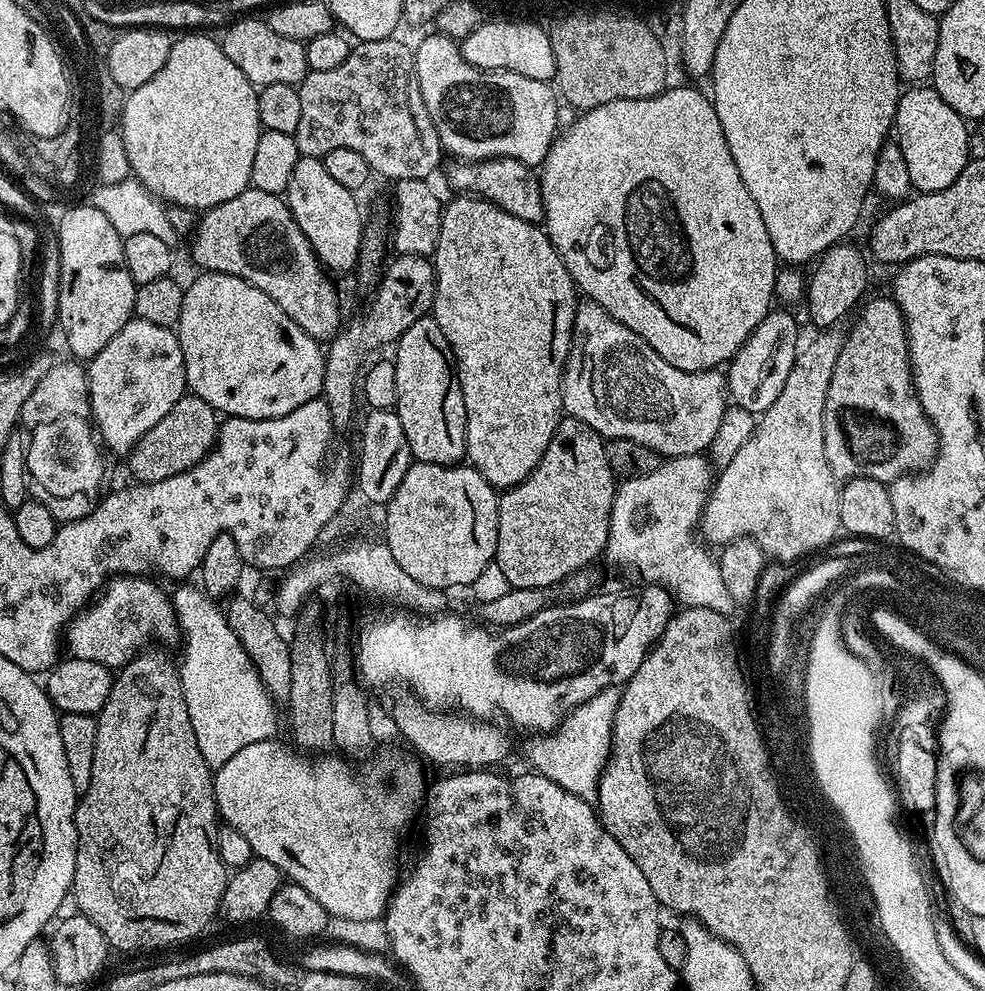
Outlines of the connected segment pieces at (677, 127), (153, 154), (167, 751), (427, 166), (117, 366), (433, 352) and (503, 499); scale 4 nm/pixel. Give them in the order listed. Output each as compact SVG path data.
M671 88L659 96L615 100L581 111L574 124L557 135L544 163L538 168L544 207L542 227L554 250L558 250L577 289L587 299L602 305L615 320L622 322L622 326L630 326L630 330L642 337L659 356L666 358L670 366L683 372L710 372L727 365L758 322L768 316L776 295L774 282L778 257L770 242L770 234L766 234L766 222L762 222L762 214L758 214L758 205L754 198L750 198L750 190L746 190L738 166L734 166L730 146L726 146L726 134L722 134L722 122L718 122L711 99L696 88Z
M184 34L181 36L184 36L181 40L173 39L170 58L166 62L166 66L162 66L162 70L158 70L158 74L154 74L154 78L150 78L150 82L146 82L146 86L138 86L127 93L122 113L122 127L124 126L122 141L124 152L129 158L131 175L139 180L140 184L159 201L193 210L207 210L222 202L230 202L230 198L242 194L242 190L246 190L251 185L250 166L254 166L254 149L258 146L258 138L262 131L258 118L258 102L256 101L258 92L246 78L246 74L242 74L242 70L238 70L238 66L234 66L234 62L230 62L230 58L226 58L226 54L220 49L219 39L211 40L208 37L211 35L208 34Z
M145 650L139 656L135 656L128 664L119 669L115 673L112 681L112 689L110 690L110 698L105 702L103 710L96 716L96 725L98 726L98 742L94 746L94 770L90 778L90 786L79 797L76 805L76 861L74 862L74 878L72 879L71 899L76 899L75 911L84 915L94 925L102 930L102 934L108 939L109 949L120 952L136 952L139 948L168 948L171 944L180 944L183 940L192 940L199 932L204 932L208 928L208 923L220 912L220 900L224 897L224 891L228 885L228 877L230 870L222 862L222 858L218 854L218 834L221 825L218 823L218 813L216 811L216 796L212 792L213 769L208 767L206 758L202 758L202 750L198 750L198 738L194 738L194 726L190 726L190 710L186 710L186 702L182 694L182 682L180 681L180 673L174 660L171 660L164 652L152 652L153 650Z
M396 39L361 40L342 66L334 66L334 70L309 71L300 81L302 118L298 122L295 138L301 156L322 158L330 154L330 150L346 146L346 150L358 150L358 154L362 154L362 158L366 158L372 167L373 173L377 177L385 176L389 182L428 180L431 177L431 172L439 166L442 157L440 135L426 110L426 102L422 102L415 51Z
M133 318L98 350L96 356L87 361L86 371L89 384L89 406L92 408L92 419L95 431L102 441L103 447L109 452L117 452L120 458L127 457L132 448L146 432L162 422L170 410L174 410L174 402L186 395L188 383L182 358L182 346L173 329L166 326L154 326L154 322L146 322Z
M431 315L422 316L401 334L394 349L398 374L398 398L394 411L398 414L398 422L402 422L402 430L406 434L406 442L410 442L413 457L425 464L461 463L466 456L466 406L462 402L460 379L456 376L456 360L452 357L450 342L446 342L446 334L442 334L442 326L438 326Z
M565 415L546 446L538 466L520 484L515 484L499 497L498 546L495 564L506 574L509 588L551 589L551 584L567 581L574 572L589 567L591 560L601 559L608 545L612 503L618 487L604 449L606 440L586 422Z

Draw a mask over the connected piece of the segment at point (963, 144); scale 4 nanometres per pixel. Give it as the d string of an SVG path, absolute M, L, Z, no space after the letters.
M912 86L901 91L900 101L896 107L896 123L894 140L902 150L902 158L906 158L906 166L910 169L910 182L917 193L946 190L958 174L967 166L968 128L964 117L959 116L931 86Z

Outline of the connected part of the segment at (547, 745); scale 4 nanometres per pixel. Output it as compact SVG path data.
M615 687L605 688L594 698L590 698L578 705L577 708L573 708L553 731L529 739L532 741L528 744L528 760L533 764L529 765L539 775L550 778L550 782L562 786L562 790L580 796L586 801L591 801L600 784L600 775L604 772L604 767L608 765L608 758L612 754L612 723L619 701L620 692Z

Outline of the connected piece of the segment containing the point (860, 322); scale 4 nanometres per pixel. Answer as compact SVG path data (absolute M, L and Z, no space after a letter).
M891 298L870 300L859 309L860 317L853 322L852 329L847 329L844 345L838 354L838 360L834 362L834 374L830 378L830 390L826 394L824 441L826 462L830 462L830 470L834 470L841 481L870 478L887 486L909 473L915 474L931 468L936 461L940 439L912 387L912 367L908 361L908 335L904 329L904 315Z

